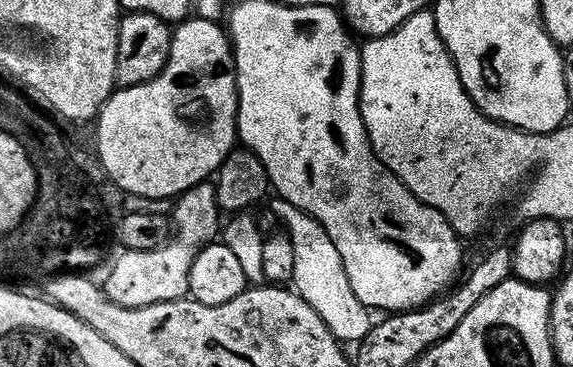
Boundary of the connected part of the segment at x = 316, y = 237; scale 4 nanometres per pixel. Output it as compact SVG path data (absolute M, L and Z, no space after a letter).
M272 196L268 203L272 213L283 221L284 230L293 245L294 267L291 283L295 292L317 311L317 315L320 315L322 321L329 327L330 333L340 342L361 341L371 329L373 319L367 307L357 299L353 289L349 287L349 279L345 274L344 264L341 263L340 252L325 229L307 212L301 211L283 197Z

